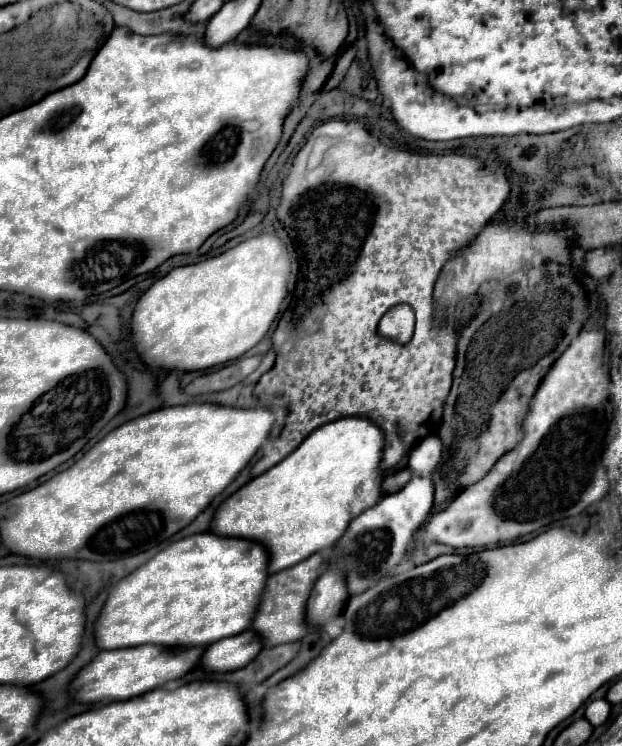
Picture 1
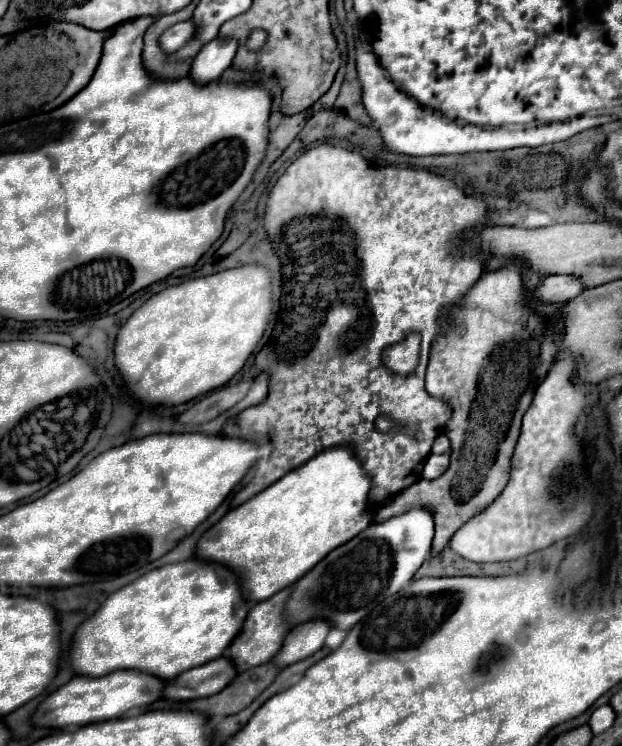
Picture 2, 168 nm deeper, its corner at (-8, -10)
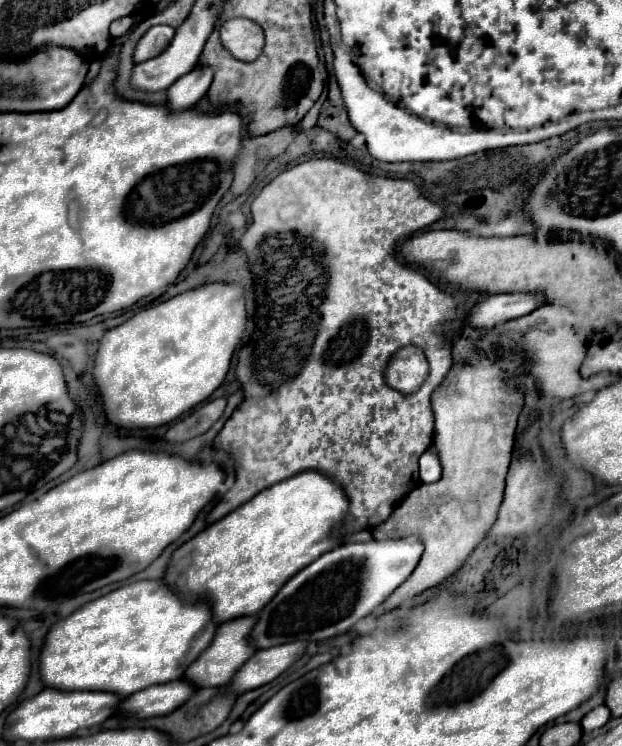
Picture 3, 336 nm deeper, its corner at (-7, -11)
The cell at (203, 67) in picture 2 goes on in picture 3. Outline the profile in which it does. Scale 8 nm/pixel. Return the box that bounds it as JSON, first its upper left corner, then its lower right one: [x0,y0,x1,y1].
[167,68,213,110]

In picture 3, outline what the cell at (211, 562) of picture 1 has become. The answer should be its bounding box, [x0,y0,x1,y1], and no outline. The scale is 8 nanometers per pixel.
[39,580,217,698]

